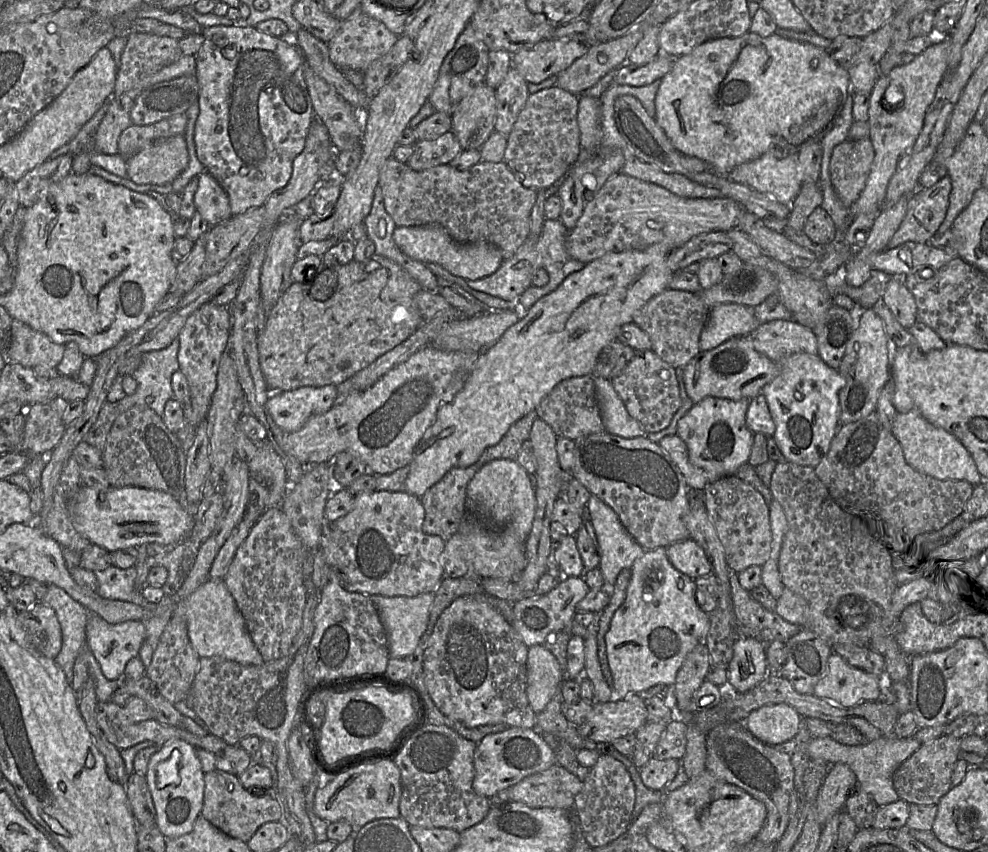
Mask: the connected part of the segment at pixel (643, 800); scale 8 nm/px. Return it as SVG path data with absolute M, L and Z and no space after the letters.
M611 745L600 746L601 753L607 752L612 755L616 760L620 761L628 773L635 786L635 805L632 812L632 821L641 813L641 811L649 804L662 803L664 794L661 791L648 789L642 782L639 769L633 764L630 758L622 755L615 750Z

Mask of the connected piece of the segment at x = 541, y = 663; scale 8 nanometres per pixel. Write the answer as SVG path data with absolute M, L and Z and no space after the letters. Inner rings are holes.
M543 645L528 648L525 693L531 709L537 714L562 686L565 672L557 659Z

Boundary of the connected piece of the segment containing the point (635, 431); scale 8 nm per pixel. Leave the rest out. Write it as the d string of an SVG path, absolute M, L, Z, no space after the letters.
M593 378L605 431L622 438L646 436L641 424L630 416L610 380Z

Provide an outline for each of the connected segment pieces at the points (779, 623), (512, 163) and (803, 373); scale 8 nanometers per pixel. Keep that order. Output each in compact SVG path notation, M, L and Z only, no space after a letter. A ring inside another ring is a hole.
M730 571L729 583L731 599L736 619L736 632L741 637L753 637L764 644L788 639L800 632L803 627L785 621L774 611L765 609L745 590L737 577Z
M554 85L529 95L507 136L504 162L526 188L546 190L561 179L580 155L579 96Z
M808 353L792 354L778 365L779 374L761 391L776 425L773 438L787 462L817 466L827 457L833 441L843 427L840 392L846 387L846 377L840 370L829 367L819 355Z

